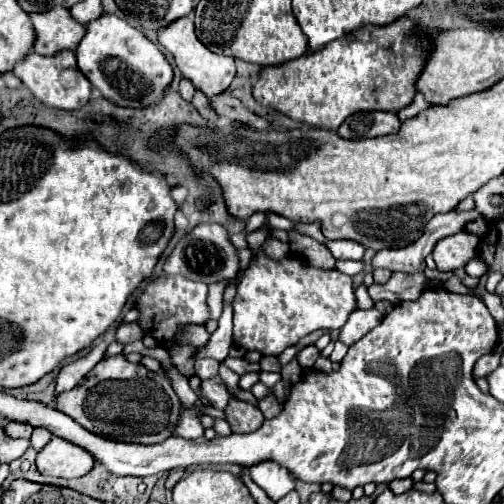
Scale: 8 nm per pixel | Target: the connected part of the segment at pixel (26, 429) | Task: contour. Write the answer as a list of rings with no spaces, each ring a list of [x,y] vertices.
[[[8,422],[8,426],[4,430],[12,438],[30,438],[30,434],[32,434],[32,426],[22,424],[22,422]]]

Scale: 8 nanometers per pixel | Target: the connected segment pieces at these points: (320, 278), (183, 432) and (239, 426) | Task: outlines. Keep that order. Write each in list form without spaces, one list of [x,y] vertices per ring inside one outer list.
[[[292,256],[284,260],[254,258],[242,276],[234,298],[234,344],[246,350],[256,350],[262,356],[280,356],[288,346],[296,344],[300,338],[318,328],[342,328],[354,308],[356,298],[352,290],[352,278],[336,268],[320,270]]]
[[[184,408],[182,418],[180,418],[178,426],[176,426],[176,436],[182,436],[182,438],[200,438],[204,434],[204,428],[198,422],[198,416],[200,416],[200,412]]]
[[[236,398],[228,400],[224,414],[226,414],[226,422],[230,424],[232,432],[236,432],[236,434],[248,434],[252,430],[258,430],[264,422],[264,416],[256,406],[248,404],[248,402],[240,402]]]

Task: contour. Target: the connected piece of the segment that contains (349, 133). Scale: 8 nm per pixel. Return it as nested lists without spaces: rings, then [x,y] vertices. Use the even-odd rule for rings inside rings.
[[[358,112],[344,120],[338,128],[338,134],[348,140],[362,140],[362,138],[378,138],[386,134],[396,134],[402,122],[394,112]]]

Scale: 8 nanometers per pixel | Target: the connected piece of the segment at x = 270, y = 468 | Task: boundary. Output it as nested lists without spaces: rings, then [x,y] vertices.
[[[264,460],[258,464],[252,464],[248,468],[250,478],[276,502],[284,494],[288,494],[294,488],[294,476],[284,468],[278,466],[272,460]]]

